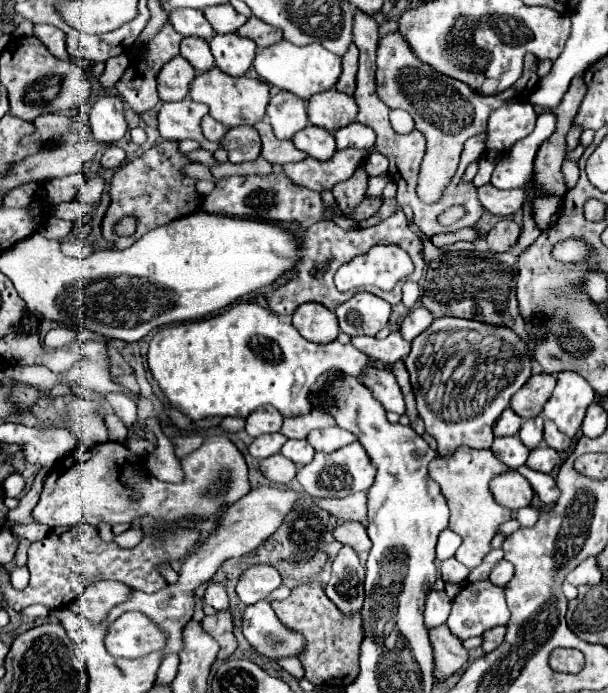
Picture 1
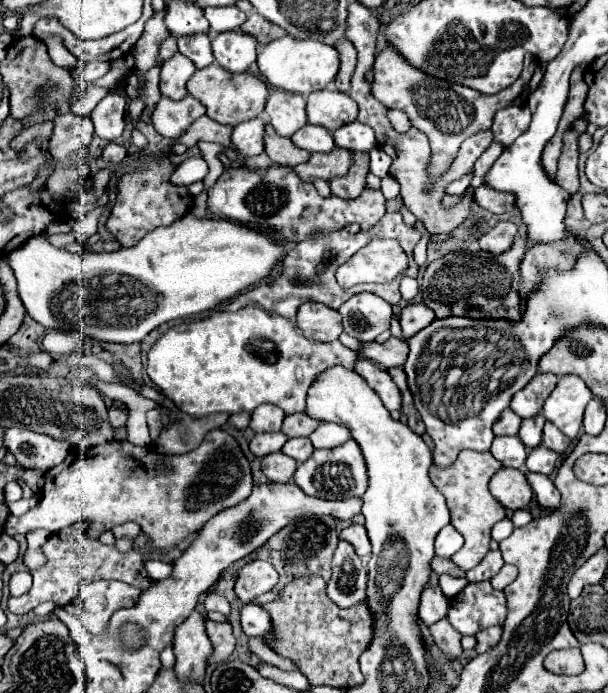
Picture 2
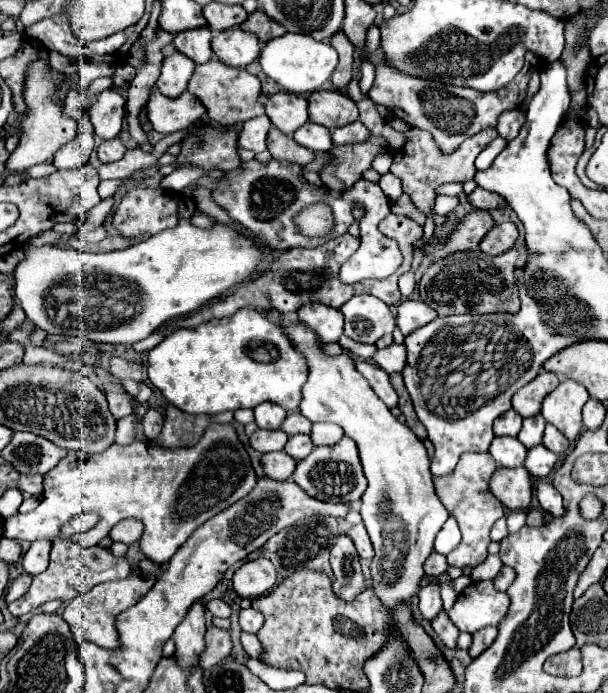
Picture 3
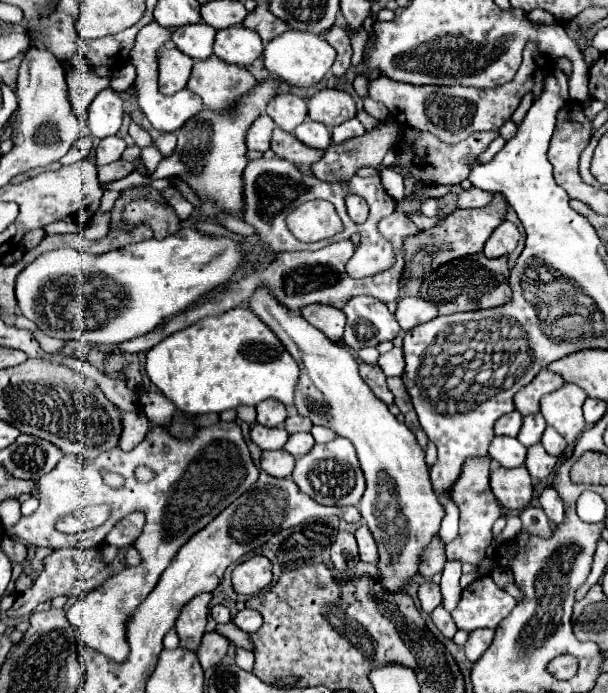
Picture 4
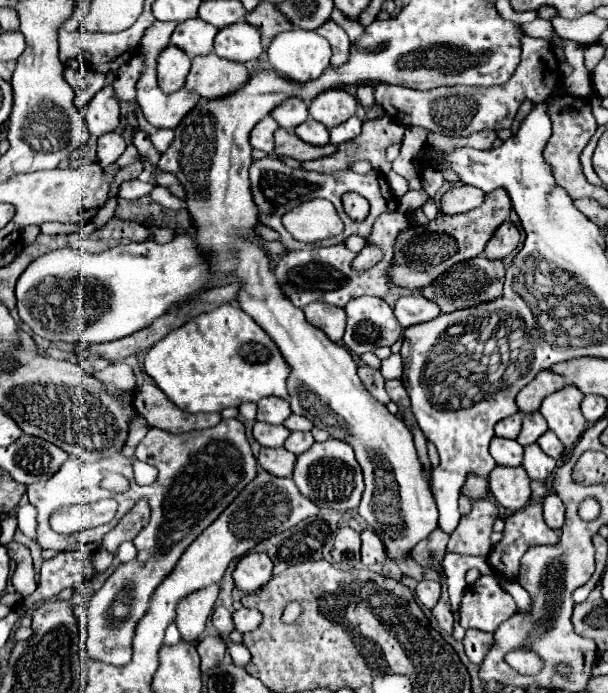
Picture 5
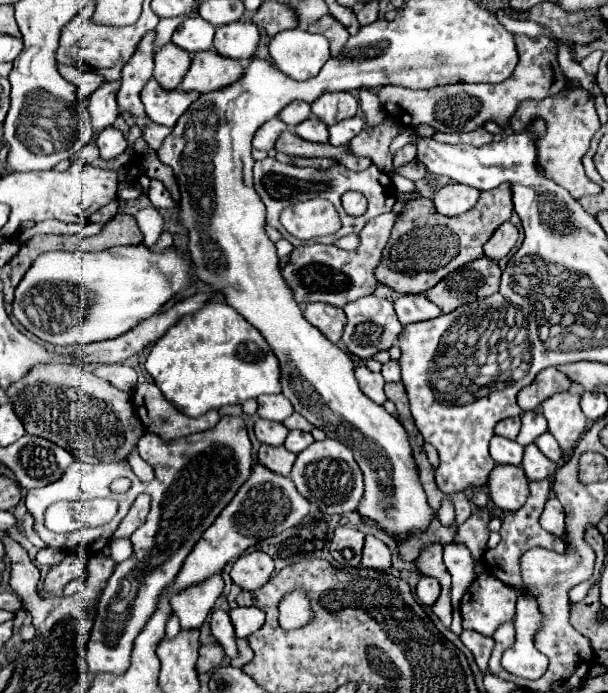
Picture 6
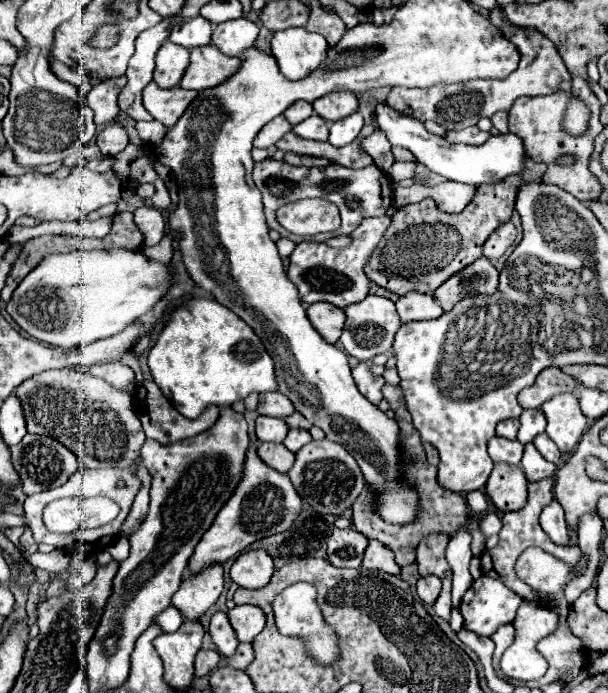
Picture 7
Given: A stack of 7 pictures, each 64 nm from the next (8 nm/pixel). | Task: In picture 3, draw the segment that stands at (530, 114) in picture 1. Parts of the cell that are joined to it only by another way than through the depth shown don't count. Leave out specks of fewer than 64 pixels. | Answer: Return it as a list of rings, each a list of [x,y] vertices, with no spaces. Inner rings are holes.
[[[512,110],[512,112],[504,112],[498,120],[498,136],[502,136],[504,140],[512,140],[518,136],[520,128],[524,124],[524,114],[520,110]]]

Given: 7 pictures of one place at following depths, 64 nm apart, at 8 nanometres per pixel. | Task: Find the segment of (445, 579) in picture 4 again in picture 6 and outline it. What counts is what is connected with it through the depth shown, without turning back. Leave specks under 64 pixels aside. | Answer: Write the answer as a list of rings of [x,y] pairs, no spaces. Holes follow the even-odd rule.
[[[450,542],[444,546],[444,564],[452,576],[452,606],[458,610],[464,592],[474,580],[474,560],[464,544]]]

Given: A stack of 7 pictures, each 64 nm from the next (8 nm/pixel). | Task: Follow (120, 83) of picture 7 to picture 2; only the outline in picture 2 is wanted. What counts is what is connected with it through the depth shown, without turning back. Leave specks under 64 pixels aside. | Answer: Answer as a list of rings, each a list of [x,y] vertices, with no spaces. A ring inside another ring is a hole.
[[[108,92],[90,114],[96,136],[108,142],[120,138],[124,130],[124,116],[126,116],[126,98],[118,92]]]

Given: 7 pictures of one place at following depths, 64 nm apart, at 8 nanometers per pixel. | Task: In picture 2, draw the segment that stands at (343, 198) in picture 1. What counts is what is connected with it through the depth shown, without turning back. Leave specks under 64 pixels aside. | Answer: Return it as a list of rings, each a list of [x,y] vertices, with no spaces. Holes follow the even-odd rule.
[[[350,150],[350,152],[352,152],[352,166],[350,166],[348,174],[334,176],[332,180],[328,180],[332,194],[340,196],[340,198],[356,198],[366,184],[370,154],[362,152],[362,150]]]

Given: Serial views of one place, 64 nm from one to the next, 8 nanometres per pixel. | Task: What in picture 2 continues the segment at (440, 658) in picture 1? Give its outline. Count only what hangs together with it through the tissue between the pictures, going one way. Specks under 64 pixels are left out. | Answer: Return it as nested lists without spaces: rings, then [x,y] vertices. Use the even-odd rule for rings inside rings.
[[[442,618],[440,622],[436,622],[436,624],[432,624],[430,626],[430,632],[432,632],[432,636],[434,636],[434,642],[450,656],[450,658],[454,658],[454,656],[458,656],[460,652],[462,652],[462,646],[460,646],[460,634],[452,628],[452,624],[446,620],[446,618]]]

